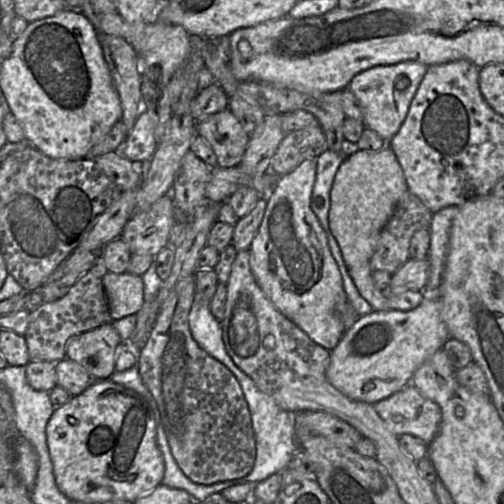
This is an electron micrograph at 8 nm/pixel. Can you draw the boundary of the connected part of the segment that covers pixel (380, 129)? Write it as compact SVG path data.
M404 61L393 65L374 66L356 74L347 88L362 106L364 127L373 130L388 142L405 120L411 101L427 69L428 66L420 62Z

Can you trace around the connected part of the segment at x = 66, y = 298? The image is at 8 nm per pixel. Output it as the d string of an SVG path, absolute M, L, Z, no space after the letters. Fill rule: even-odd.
M90 271L84 273L60 299L32 310L28 327L23 335L31 361L59 362L66 358L65 346L74 335L93 330L111 320L102 280Z

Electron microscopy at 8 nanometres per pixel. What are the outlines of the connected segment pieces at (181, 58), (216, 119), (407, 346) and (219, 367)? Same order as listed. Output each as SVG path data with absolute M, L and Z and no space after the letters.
M105 14L98 19L98 26L94 27L98 34L106 34L125 39L136 52L144 66L160 67L160 76L155 83L167 86L174 72L187 59L191 52L190 34L180 25L165 23L130 24L118 14Z
M229 109L198 122L195 133L210 145L219 168L237 167L250 141L250 135Z
M426 294L422 303L413 310L373 311L366 316L359 317L330 352L331 358L326 377L333 387L348 398L373 405L410 384L415 371L443 348L449 338L449 332L442 319L438 296Z
M195 278L179 281L161 305L155 325L136 366L155 402L155 415L177 465L191 481L211 485L246 476L256 456L247 401L233 373L193 339L188 315L195 297Z

